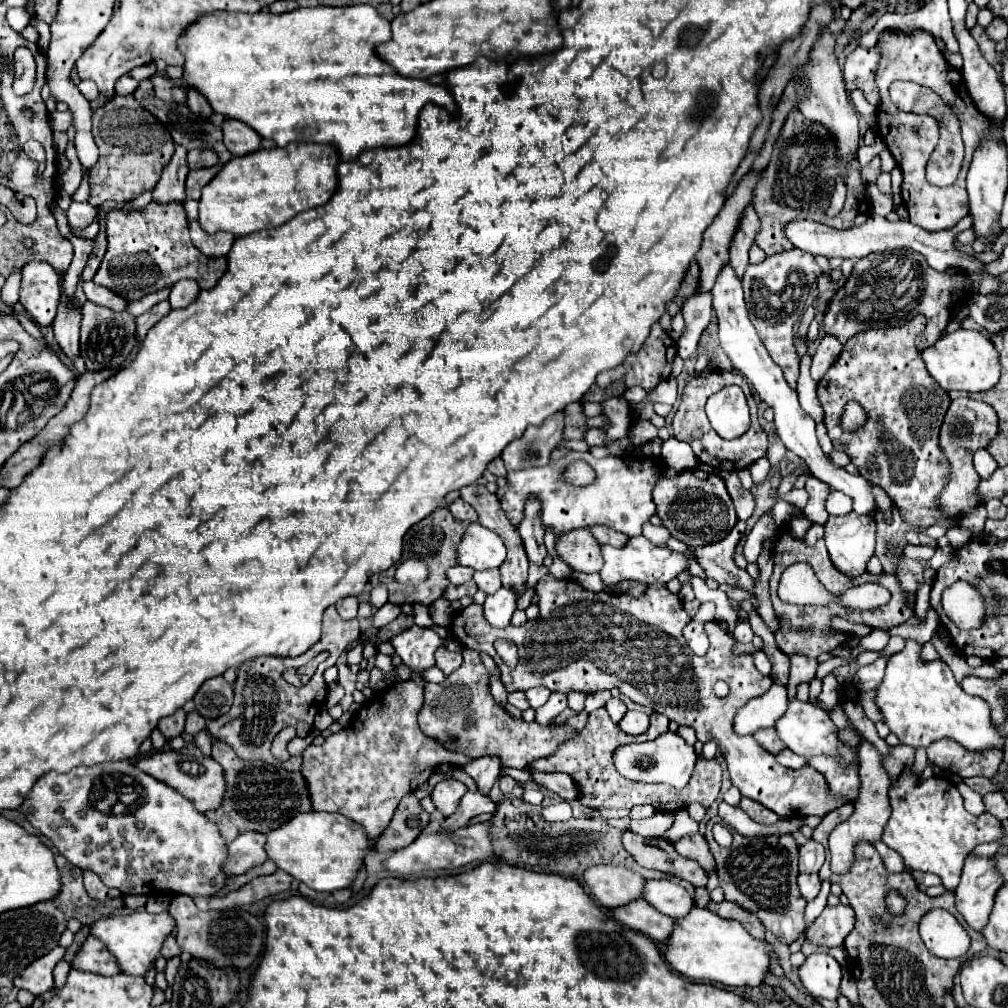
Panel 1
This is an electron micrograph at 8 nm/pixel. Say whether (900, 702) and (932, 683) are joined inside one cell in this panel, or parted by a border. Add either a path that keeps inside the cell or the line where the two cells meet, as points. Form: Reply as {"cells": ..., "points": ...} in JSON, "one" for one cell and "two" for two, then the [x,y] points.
{"cells":"one","points":[[917,696]]}

